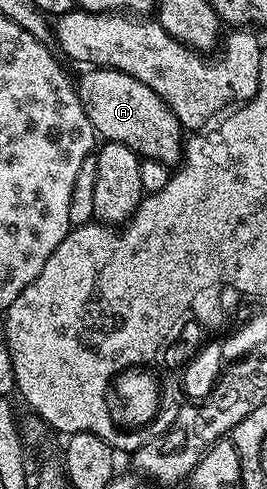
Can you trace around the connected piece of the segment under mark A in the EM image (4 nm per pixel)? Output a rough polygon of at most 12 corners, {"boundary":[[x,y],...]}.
{"boundary":[[86,69],[76,90],[95,136],[182,162],[184,128],[136,77]]}

